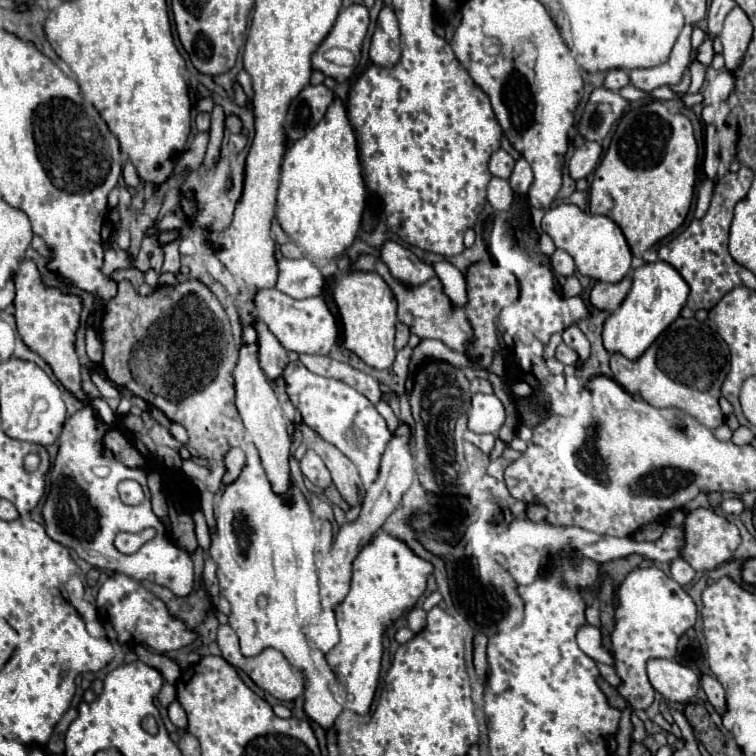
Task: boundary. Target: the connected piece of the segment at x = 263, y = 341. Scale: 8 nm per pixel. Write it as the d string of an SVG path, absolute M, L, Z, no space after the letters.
M256 320L254 330L258 332L258 362L260 368L264 370L264 374L274 380L278 378L286 364L288 364L288 354L284 350L284 346L278 342L278 338L268 330L268 326L262 320Z

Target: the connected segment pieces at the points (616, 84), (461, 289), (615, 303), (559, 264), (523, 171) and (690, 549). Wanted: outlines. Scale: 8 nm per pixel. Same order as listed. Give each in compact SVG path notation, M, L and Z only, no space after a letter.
M608 70L606 72L606 80L604 80L604 86L608 90L620 90L622 86L626 86L630 80L628 80L628 72L626 70Z
M442 260L442 262L436 262L432 264L436 276L440 278L442 286L444 286L444 294L450 298L450 304L454 308L460 308L466 304L466 280L464 280L464 274L452 266L448 260Z
M624 278L618 284L598 282L598 284L594 284L594 290L590 294L590 302L594 304L596 310L614 312L622 304L622 300L626 298L626 292L628 292L626 286L628 286L628 278Z
M556 250L556 252L550 256L550 260L552 260L552 268L554 268L556 274L572 276L574 270L576 270L572 256L570 256L568 252L564 252L564 250Z
M520 158L520 160L516 162L516 166L514 166L512 176L510 176L510 186L512 186L512 190L514 190L516 194L524 196L524 194L528 194L528 190L530 190L530 186L532 186L532 180L534 180L534 174L532 174L530 164L528 164L524 158Z
M696 508L686 514L682 556L696 572L714 570L716 566L720 566L722 562L726 562L732 556L732 552L738 548L738 544L740 544L738 528L734 524L730 524L724 516L720 516L712 510L706 510L706 508Z

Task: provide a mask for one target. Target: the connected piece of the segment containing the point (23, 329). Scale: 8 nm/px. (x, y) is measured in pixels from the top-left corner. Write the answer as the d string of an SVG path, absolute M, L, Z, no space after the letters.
M22 258L20 268L14 276L16 282L16 300L14 300L14 316L16 316L16 324L18 324L18 334L24 340L24 344L36 352L46 364L50 364L54 376L60 380L60 384L82 404L86 406L94 406L102 420L108 424L116 422L116 414L114 410L110 410L110 406L106 404L104 398L92 398L82 390L80 384L80 360L74 352L74 338L76 338L76 330L80 326L80 310L82 310L82 302L78 296L74 294L62 294L60 290L54 288L44 288L38 268L32 260Z

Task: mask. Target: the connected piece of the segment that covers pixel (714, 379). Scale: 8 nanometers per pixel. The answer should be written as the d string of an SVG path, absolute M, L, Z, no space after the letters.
M680 316L672 324L676 326L668 326L638 360L628 360L618 352L610 354L610 368L614 378L632 396L642 398L656 408L680 408L706 428L716 430L720 424L724 424L718 398L720 386L730 368L728 346L716 330L704 326L704 322L698 322L696 318L686 320Z

